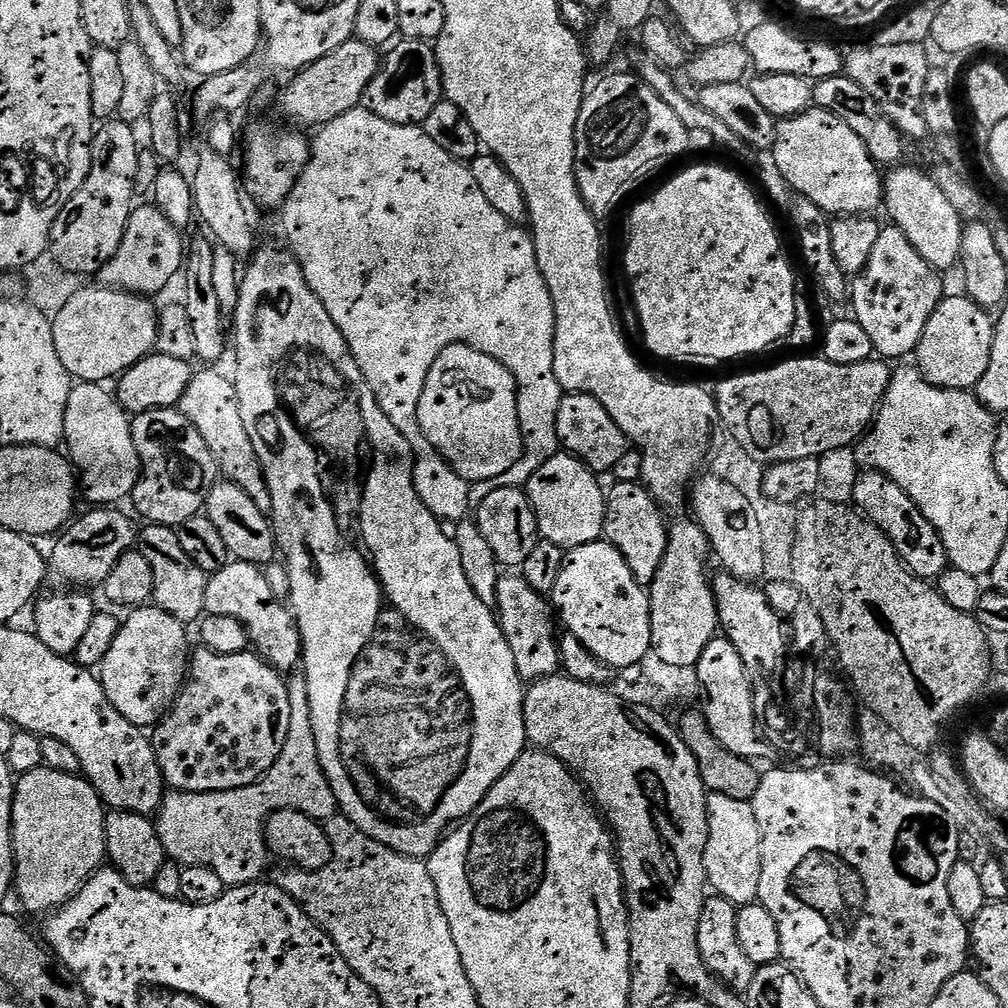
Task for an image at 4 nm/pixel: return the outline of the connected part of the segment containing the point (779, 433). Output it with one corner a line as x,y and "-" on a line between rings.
812,354
801,355
804,356
801,360
784,360
781,364
774,365
773,368
762,369
761,372
748,372
745,376
732,376
729,380
722,381
717,388
714,388
716,405
720,411
723,427
727,431
729,428
732,431
729,433
745,448
746,454
757,459
762,465
771,466
781,464
782,462
794,462
798,458
819,458
829,454
832,450
853,447
863,437
864,433
869,431
876,414
876,409
880,407
880,403
884,400
886,390
892,381
893,369
880,358
863,360
862,362
854,362
853,364
835,364
821,358
819,355
816,355
817,357
808,355

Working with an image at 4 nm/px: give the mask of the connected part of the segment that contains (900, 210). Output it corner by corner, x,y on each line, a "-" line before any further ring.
896,166
892,172
883,177
884,198
883,211
888,211
888,216
893,225
910,238
910,242
930,262
930,266
937,270
956,268
960,251
962,250
962,236
965,221
960,218
958,211
950,206
950,201
932,181
927,171
919,172
909,166

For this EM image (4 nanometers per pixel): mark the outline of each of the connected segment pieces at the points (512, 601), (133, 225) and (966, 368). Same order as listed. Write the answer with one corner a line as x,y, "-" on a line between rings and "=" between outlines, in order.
501,575
494,611
500,621
502,634
506,634
506,642
510,642
510,651
514,654
514,666
518,666
521,680
535,682
547,676
557,675
561,671
560,642
558,631
556,632
558,620
545,593
530,587
523,575
=
136,206
133,207
132,217
128,219
126,226
126,234
122,234
122,242
118,246
114,258
110,258
110,262
106,262
106,266
100,268
98,280
103,287
152,298
155,297
155,292
162,291
179,272
181,275
185,264
186,240
181,229
176,228
174,222
170,222
170,218
166,218
166,214
162,214
162,210
158,210
154,206
148,206
148,208
=
965,294
945,295
938,310
930,314
930,322
926,322
926,330
922,330
920,345
914,353
920,375
936,388
975,389
982,374
986,374
986,366
990,366
990,350
996,333
993,317
988,316
991,315

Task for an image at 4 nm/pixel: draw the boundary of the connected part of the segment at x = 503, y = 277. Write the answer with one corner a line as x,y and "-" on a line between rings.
357,106
351,108
346,114
342,114
338,118
334,118
329,124
323,125
319,129
320,132
311,141
310,147
312,149
312,157
308,159
308,166
304,173
300,176
300,181
296,183
291,195
288,196
286,203
282,205
282,213
284,212
284,232
288,235
287,247
290,249
293,256
295,256
302,274
306,278
306,282
310,286
310,290
314,290
314,294
318,294
318,302
322,302
322,306
326,306
326,314
330,314
330,318
334,318
334,326
338,326
338,330
342,330
342,338
346,338
346,342
350,346
350,350
354,354
354,362
358,362
358,370
362,370
362,374
366,378
366,382
370,382
370,390
374,390
374,398
378,398
378,406
382,406
382,414
386,414
386,418
390,418
390,422
394,422
394,426
400,433
402,433
408,440
408,444
412,448
414,457
414,467
412,470
412,477
414,478
414,487
421,502
424,503
436,515
439,521
452,519
461,521
469,515
470,504
468,508
468,488
470,488
469,481
463,480
455,470
448,465
448,461
436,451
435,446
426,438
426,434
422,434
422,426
418,422
418,402
422,398
422,390
426,386
426,378
430,374
430,366
434,366
434,362
438,358
438,354
442,354
442,350
446,350
455,344
465,344
474,350
478,350
482,354
490,354
490,358
494,358
498,362
502,362
502,366
506,366
510,370
510,374
516,379
516,397
518,398
518,414
520,415
520,429
524,431
524,455
522,457
523,475
530,477
537,472
537,470
545,464
551,456
557,455
561,451
562,441
558,438
558,406
562,402
562,398
566,395
563,388
560,387
558,378
554,374
554,326
556,319
554,318
554,302
550,298
550,290
546,286
546,282
542,278
542,270
538,266
538,258
536,257
536,247
532,241
531,235
521,225
511,224
506,218
502,218
502,214
498,214
498,210
494,210
494,206
490,206
490,201
487,200
486,194
482,194
482,190
478,187
478,182
474,179
471,167
465,161
456,160
450,154
446,154
446,150
442,150
442,146
438,146
438,142
434,142
434,138
430,138
430,134
424,132
423,127
411,124
410,126
402,126
394,122
386,122
386,118
378,118
378,114
374,114
368,108

